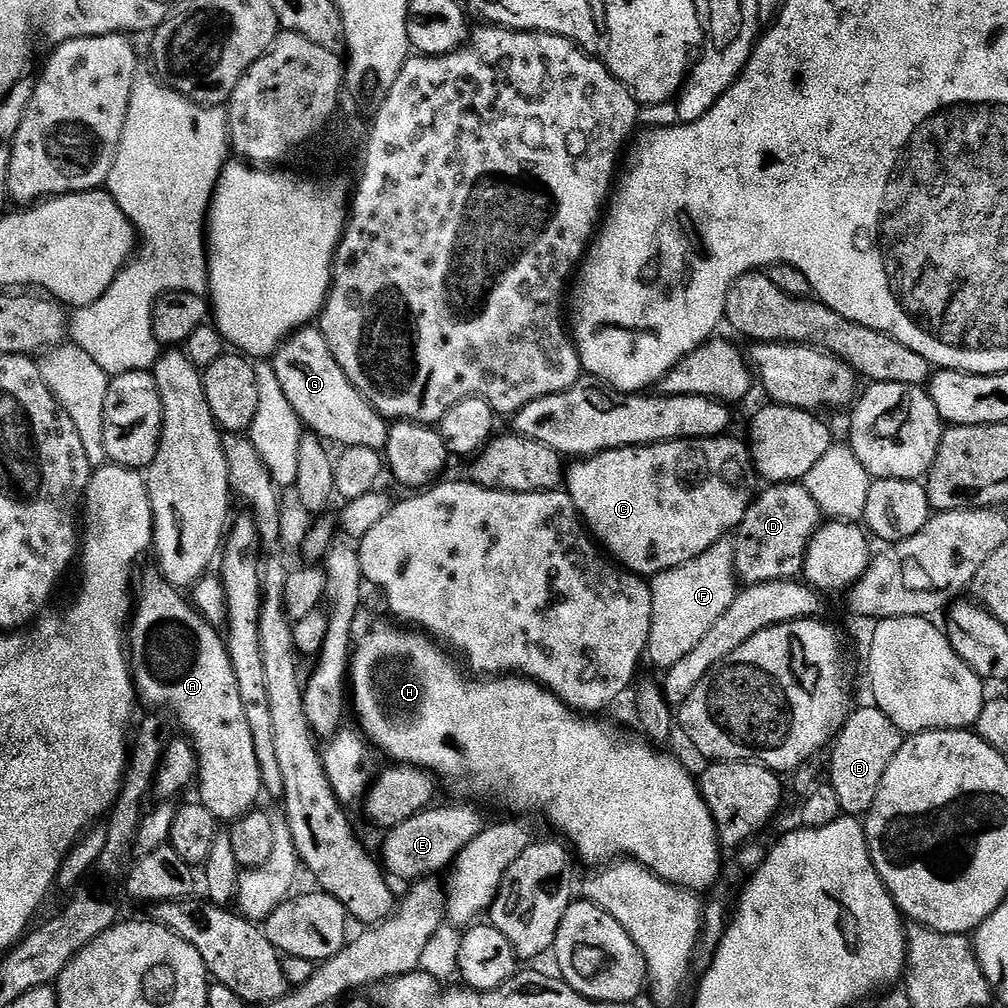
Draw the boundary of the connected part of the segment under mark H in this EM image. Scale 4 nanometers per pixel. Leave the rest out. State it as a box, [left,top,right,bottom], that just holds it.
[350,624,722,894]

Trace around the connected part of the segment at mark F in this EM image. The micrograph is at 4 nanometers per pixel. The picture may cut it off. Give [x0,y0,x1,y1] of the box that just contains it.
[646,538,738,670]

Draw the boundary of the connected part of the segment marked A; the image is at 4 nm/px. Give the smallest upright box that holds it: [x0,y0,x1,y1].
[126,570,262,822]

